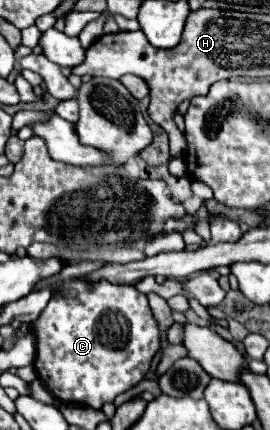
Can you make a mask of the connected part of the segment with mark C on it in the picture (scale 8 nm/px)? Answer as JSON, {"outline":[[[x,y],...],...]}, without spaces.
{"outline":[[[72,280],[60,296],[48,302],[34,324],[38,378],[56,400],[86,404],[94,410],[136,386],[160,348],[160,332],[148,298],[134,286],[118,286],[106,280],[94,286]]]}

